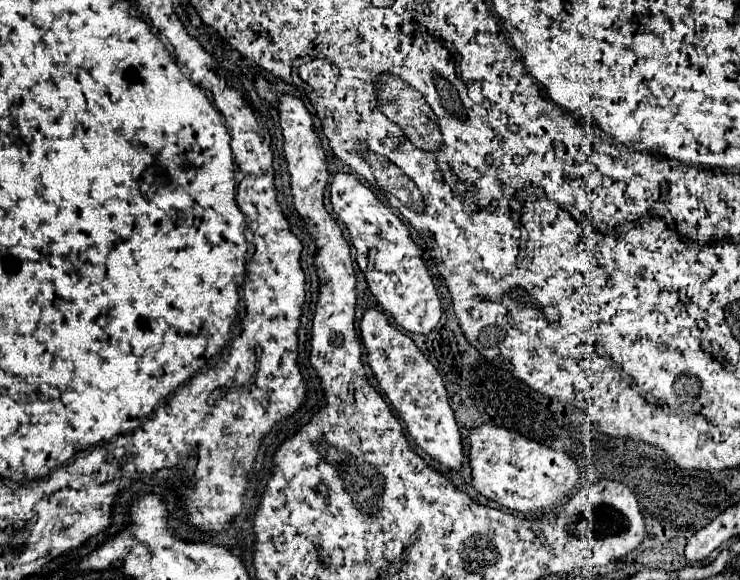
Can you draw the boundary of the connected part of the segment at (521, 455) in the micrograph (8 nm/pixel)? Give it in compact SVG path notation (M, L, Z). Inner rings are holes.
M480 424L470 430L470 470L472 486L486 498L498 502L512 512L536 512L566 498L578 484L580 472L574 460L558 450L534 442L518 432Z

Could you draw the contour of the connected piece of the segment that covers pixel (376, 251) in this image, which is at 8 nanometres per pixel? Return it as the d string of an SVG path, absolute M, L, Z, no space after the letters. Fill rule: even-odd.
M338 172L330 184L330 202L336 216L348 228L350 240L356 248L356 262L364 272L374 298L382 302L382 308L392 314L398 326L416 334L428 334L438 324L442 308L432 276L424 266L422 252L410 238L406 224L392 208L384 206L356 176L344 172Z

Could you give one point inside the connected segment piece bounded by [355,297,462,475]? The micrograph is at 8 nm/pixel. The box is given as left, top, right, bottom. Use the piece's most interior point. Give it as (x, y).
(412, 385)

